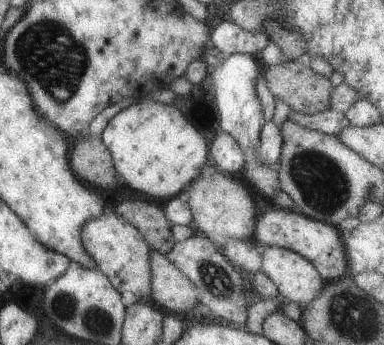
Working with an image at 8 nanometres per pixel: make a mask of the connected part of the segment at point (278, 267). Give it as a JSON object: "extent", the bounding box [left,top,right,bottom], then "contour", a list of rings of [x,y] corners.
{"extent":[261,246,326,307],"contour":[[[266,246],[263,248],[261,271],[274,282],[282,300],[288,299],[303,307],[319,296],[326,283],[311,261],[283,247]]]}

